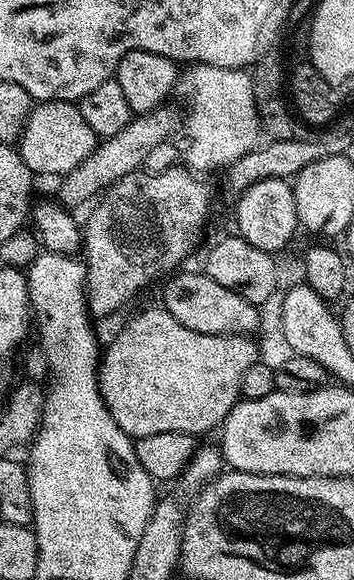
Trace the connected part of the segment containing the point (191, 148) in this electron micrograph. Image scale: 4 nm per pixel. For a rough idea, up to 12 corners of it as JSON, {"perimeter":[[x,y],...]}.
{"perimeter":[[187,67],[186,136],[145,167],[225,170],[258,147],[249,71]]}

